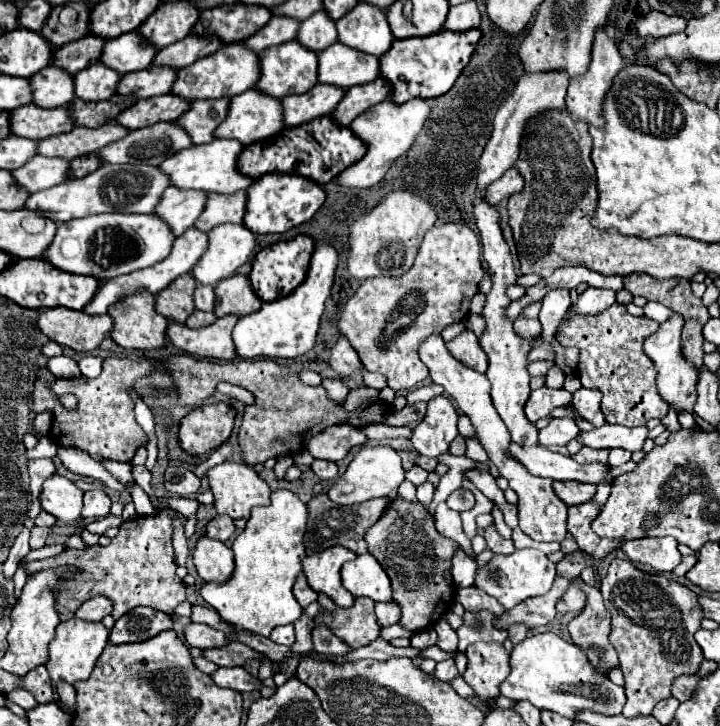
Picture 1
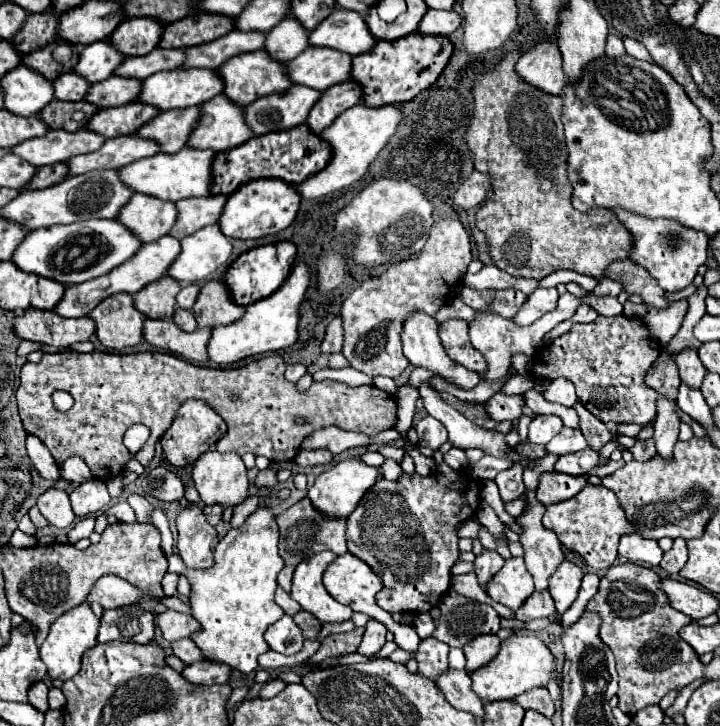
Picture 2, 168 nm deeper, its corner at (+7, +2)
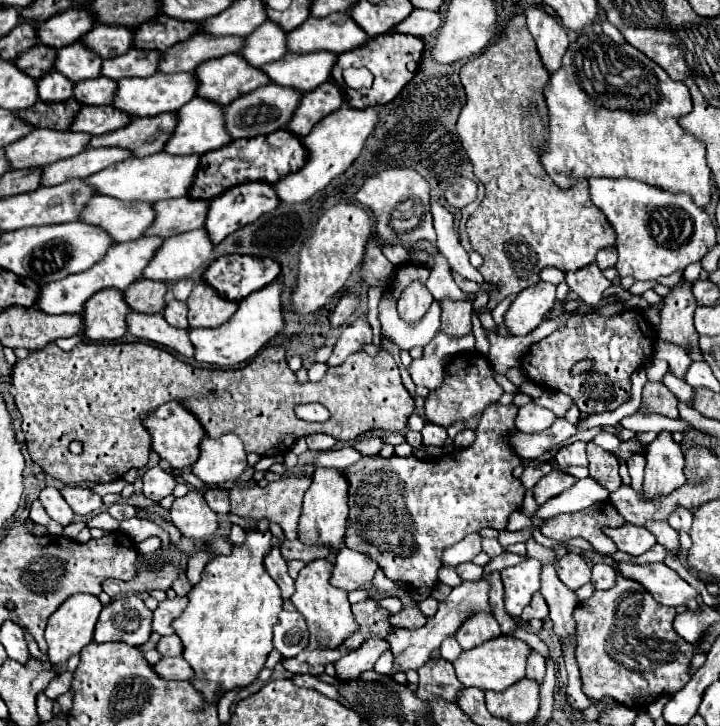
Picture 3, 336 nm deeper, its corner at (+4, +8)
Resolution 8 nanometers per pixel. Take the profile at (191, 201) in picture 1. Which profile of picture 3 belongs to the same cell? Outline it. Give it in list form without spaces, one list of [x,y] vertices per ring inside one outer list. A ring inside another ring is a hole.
[[[93,196],[79,220],[103,228],[113,242],[129,242],[143,236],[147,224],[155,220],[155,212],[151,212],[151,204],[123,204],[121,200],[109,200],[109,196]]]

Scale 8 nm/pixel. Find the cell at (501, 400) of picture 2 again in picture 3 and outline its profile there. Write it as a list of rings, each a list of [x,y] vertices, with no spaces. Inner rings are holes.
[[[491,404],[479,426],[475,428],[475,442],[467,448],[443,454],[439,458],[417,460],[415,456],[363,456],[359,462],[343,470],[349,482],[349,518],[345,544],[351,550],[359,550],[373,558],[391,580],[401,580],[411,588],[435,586],[437,572],[441,568],[441,554],[447,546],[461,542],[467,534],[479,532],[481,528],[505,530],[511,512],[519,510],[527,488],[511,472],[521,464],[521,458],[507,448],[505,430],[513,428],[517,406]]]

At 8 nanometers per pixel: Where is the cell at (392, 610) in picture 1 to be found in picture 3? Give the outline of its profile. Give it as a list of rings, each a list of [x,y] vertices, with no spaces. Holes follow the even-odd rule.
[[[373,636],[371,640],[367,640],[367,644],[363,644],[363,648],[355,650],[355,652],[349,652],[347,656],[343,656],[337,664],[335,664],[335,670],[337,670],[337,678],[339,680],[359,680],[361,674],[365,670],[371,670],[373,664],[377,662],[377,658],[389,650],[389,644],[385,640],[379,640],[377,636]]]

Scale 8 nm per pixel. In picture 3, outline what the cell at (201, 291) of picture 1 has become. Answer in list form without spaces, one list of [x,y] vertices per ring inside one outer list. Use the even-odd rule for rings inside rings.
[[[183,278],[183,280],[177,280],[171,286],[171,296],[175,300],[187,300],[187,296],[191,294],[191,290],[193,290],[193,280],[191,278]]]

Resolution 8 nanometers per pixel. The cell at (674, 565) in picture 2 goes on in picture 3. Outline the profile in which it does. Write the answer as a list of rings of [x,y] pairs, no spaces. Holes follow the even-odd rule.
[[[677,506],[671,516],[667,518],[669,526],[675,528],[675,530],[689,530],[691,528],[691,522],[693,522],[693,514],[687,510],[687,508],[681,508]]]

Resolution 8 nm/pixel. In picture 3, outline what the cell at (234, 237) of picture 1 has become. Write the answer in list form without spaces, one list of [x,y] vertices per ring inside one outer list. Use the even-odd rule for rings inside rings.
[[[203,228],[185,234],[175,234],[163,240],[155,256],[143,270],[141,278],[157,282],[175,282],[189,278],[195,270],[211,264],[215,260],[215,246],[207,240]]]

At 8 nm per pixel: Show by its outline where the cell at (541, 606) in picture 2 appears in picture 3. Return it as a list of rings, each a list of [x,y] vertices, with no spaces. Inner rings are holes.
[[[537,592],[535,596],[533,596],[533,600],[531,600],[531,604],[523,610],[523,614],[521,614],[521,618],[525,620],[525,622],[529,622],[529,620],[533,620],[533,618],[547,618],[549,616],[549,608],[547,608],[547,602],[545,602],[545,598]]]

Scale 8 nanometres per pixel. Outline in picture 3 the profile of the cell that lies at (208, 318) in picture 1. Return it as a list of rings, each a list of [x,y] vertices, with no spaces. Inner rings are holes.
[[[167,300],[163,318],[175,328],[187,328],[189,326],[187,324],[187,304],[179,302],[179,300]]]

